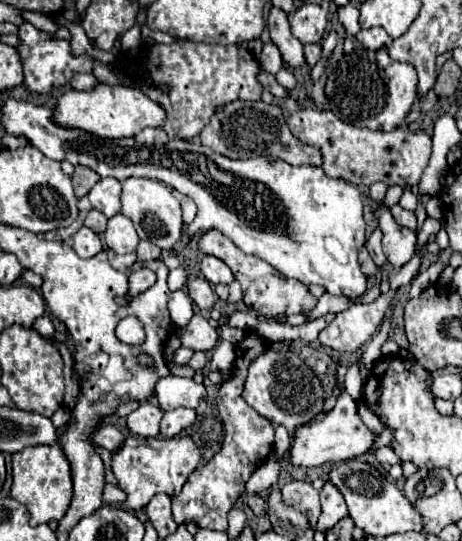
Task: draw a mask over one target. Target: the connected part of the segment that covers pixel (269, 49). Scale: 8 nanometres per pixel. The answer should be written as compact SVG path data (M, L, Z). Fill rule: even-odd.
M266 43L266 45L262 47L262 53L258 55L258 61L260 61L260 67L262 67L266 73L276 75L276 73L282 69L280 51L278 51L278 47L272 45L272 43Z

